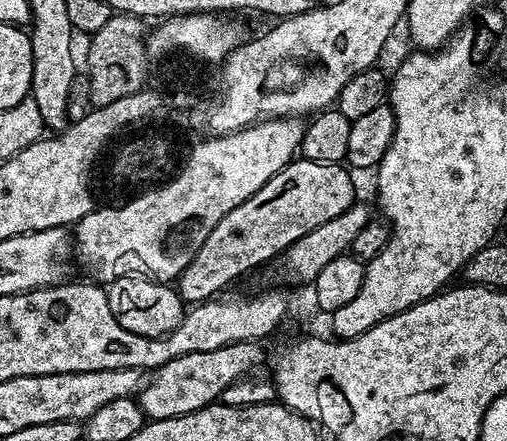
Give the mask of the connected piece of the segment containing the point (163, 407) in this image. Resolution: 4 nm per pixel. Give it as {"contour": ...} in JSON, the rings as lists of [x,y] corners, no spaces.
{"contour":[[[257,341],[232,343],[223,349],[207,349],[207,353],[183,353],[175,361],[156,368],[152,372],[153,380],[146,382],[139,391],[141,412],[146,420],[170,419],[187,413],[195,413],[209,403],[220,400],[223,389],[236,379],[246,378],[252,367],[261,363],[262,344]]]}

